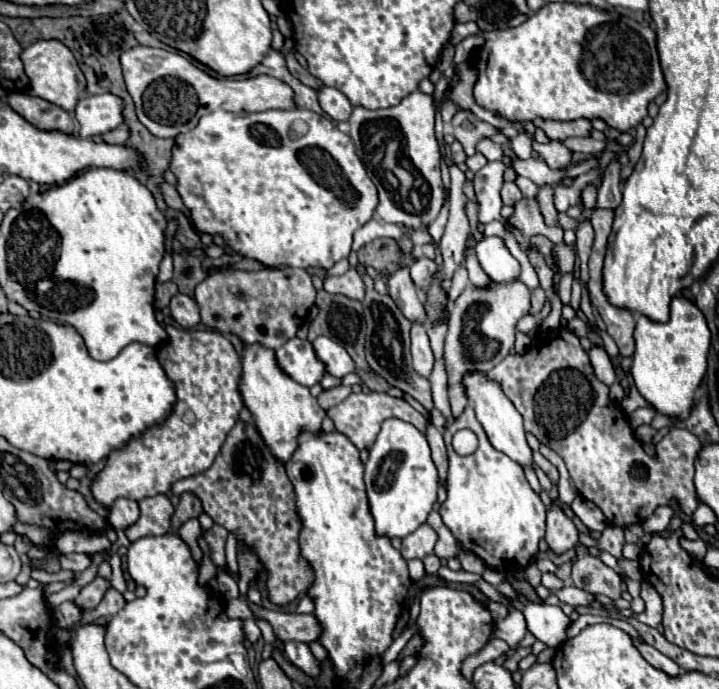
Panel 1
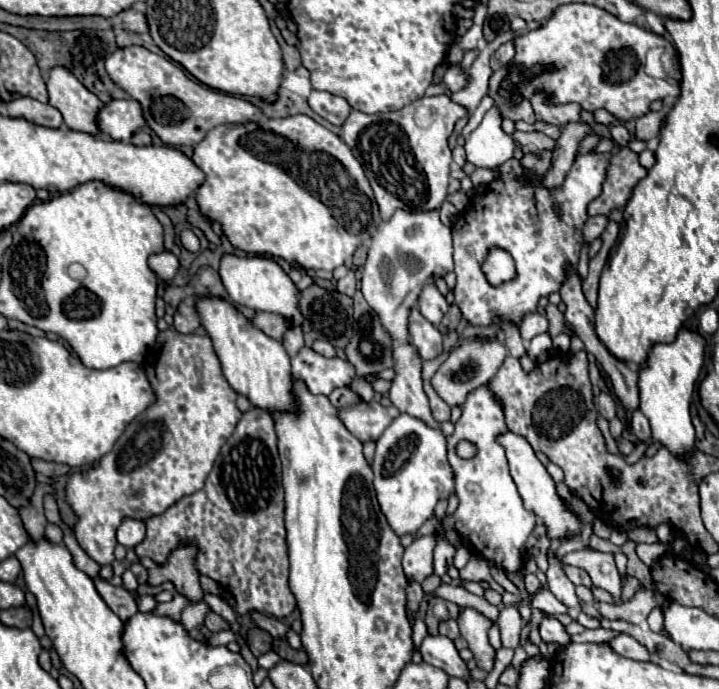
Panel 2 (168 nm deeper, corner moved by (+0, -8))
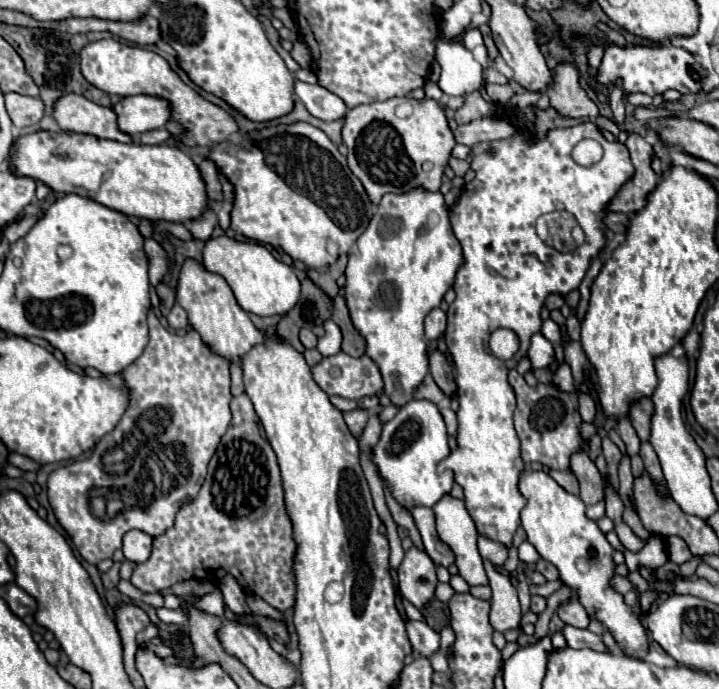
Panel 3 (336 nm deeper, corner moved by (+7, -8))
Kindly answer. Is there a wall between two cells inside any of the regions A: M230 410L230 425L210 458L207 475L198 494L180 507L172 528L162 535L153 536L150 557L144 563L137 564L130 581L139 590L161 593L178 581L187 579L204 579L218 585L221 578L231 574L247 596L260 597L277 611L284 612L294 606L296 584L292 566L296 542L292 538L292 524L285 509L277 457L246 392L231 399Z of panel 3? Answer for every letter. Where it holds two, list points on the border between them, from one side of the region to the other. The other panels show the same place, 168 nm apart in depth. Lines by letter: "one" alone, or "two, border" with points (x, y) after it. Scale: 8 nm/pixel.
A: one

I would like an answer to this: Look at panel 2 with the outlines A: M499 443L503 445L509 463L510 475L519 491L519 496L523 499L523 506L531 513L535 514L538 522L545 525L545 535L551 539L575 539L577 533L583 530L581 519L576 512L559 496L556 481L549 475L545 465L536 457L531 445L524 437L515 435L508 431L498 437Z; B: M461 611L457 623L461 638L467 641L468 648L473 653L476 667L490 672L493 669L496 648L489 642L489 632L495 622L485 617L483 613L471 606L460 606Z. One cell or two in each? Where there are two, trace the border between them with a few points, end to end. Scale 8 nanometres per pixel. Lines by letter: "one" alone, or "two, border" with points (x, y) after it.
A: one
B: one

